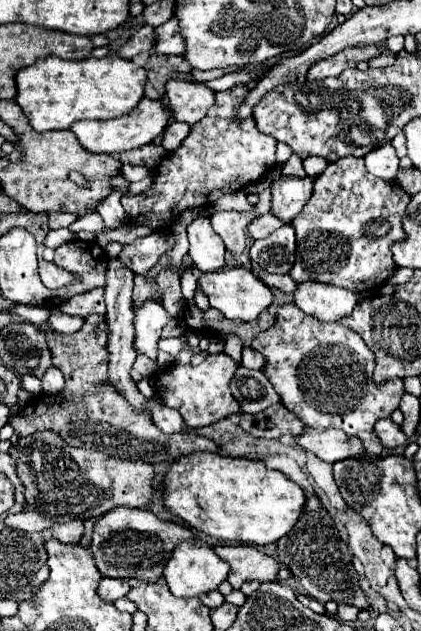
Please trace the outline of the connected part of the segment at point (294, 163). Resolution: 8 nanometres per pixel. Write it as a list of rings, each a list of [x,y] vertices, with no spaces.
[[[293,154],[293,156],[283,164],[283,174],[285,174],[285,176],[299,176],[299,178],[307,176],[305,170],[303,170],[303,160],[301,160],[297,154]]]

